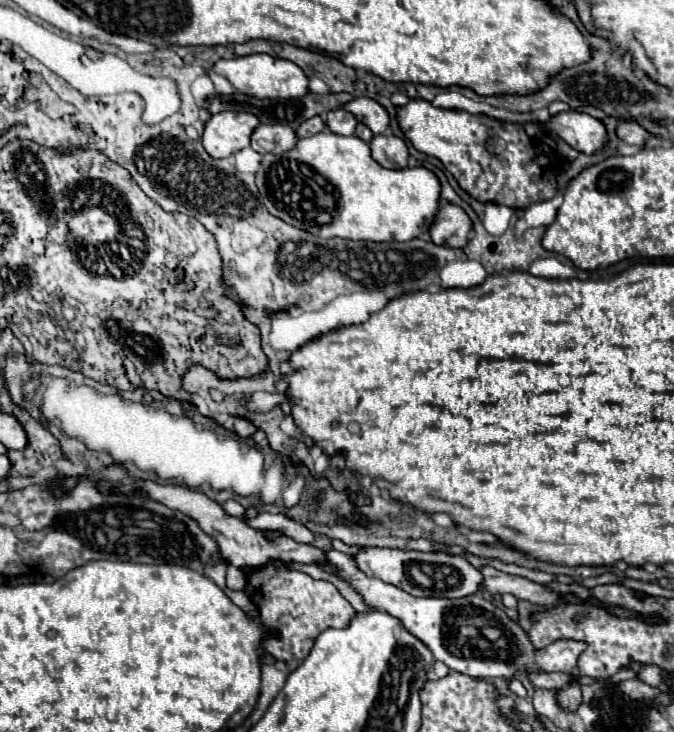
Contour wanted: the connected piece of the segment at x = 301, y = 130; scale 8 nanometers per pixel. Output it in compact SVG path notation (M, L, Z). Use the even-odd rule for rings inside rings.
M316 115L312 119L306 119L298 129L296 129L296 137L302 139L302 137L310 137L310 135L316 135L324 129L324 121Z

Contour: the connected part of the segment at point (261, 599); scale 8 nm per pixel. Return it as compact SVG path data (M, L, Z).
M264 565L256 571L252 571L246 577L246 593L250 601L258 607L260 617L264 625L278 629L280 639L266 639L262 645L264 649L280 661L298 659L302 661L312 645L318 633L324 629L336 627L342 629L348 625L350 617L354 617L354 607L340 595L340 591L328 583L328 581L314 581L312 577L300 573L300 571L286 571L282 567Z

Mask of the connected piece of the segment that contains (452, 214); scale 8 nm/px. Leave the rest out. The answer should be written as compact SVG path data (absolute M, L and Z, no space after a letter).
M444 205L436 213L430 225L430 239L434 245L448 245L448 247L464 247L468 241L468 233L472 229L470 217L458 205Z

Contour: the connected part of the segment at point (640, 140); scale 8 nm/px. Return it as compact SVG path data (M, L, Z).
M620 121L616 127L616 135L628 145L644 145L650 139L648 131L644 131L636 121Z

